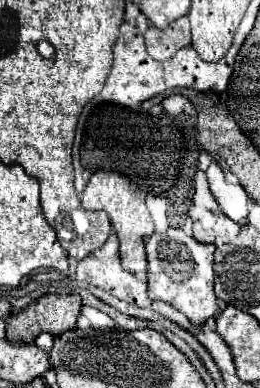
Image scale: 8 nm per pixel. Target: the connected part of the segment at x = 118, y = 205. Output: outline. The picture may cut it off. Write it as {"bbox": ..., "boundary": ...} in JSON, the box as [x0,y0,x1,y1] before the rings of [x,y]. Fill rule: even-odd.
{"bbox":[82,170,168,274],"boundary":[[[96,170],[96,172],[94,172],[94,174],[92,174],[92,178],[90,178],[90,182],[88,182],[88,184],[86,184],[86,190],[84,190],[84,192],[82,192],[82,206],[84,206],[84,208],[86,208],[86,210],[104,210],[104,212],[106,212],[106,214],[108,214],[108,218],[110,218],[110,222],[112,222],[112,228],[114,228],[114,232],[116,232],[116,236],[118,236],[118,240],[120,240],[120,260],[122,260],[122,266],[124,266],[124,268],[126,268],[126,270],[128,270],[128,272],[134,272],[134,274],[142,274],[142,272],[146,272],[146,252],[144,252],[144,242],[142,242],[142,238],[144,238],[144,236],[148,236],[148,234],[152,234],[152,232],[156,232],[156,231],[162,231],[163,233],[168,229],[168,228],[160,228],[160,230],[156,230],[156,224],[154,224],[154,220],[152,220],[152,212],[148,212],[148,208],[146,208],[146,202],[144,202],[144,198],[142,198],[142,196],[138,196],[138,194],[136,194],[136,192],[134,192],[134,190],[132,190],[132,182],[130,182],[130,180],[128,180],[128,178],[126,178],[126,176],[122,176],[122,174],[120,174],[120,172],[114,172],[114,170]]]}

